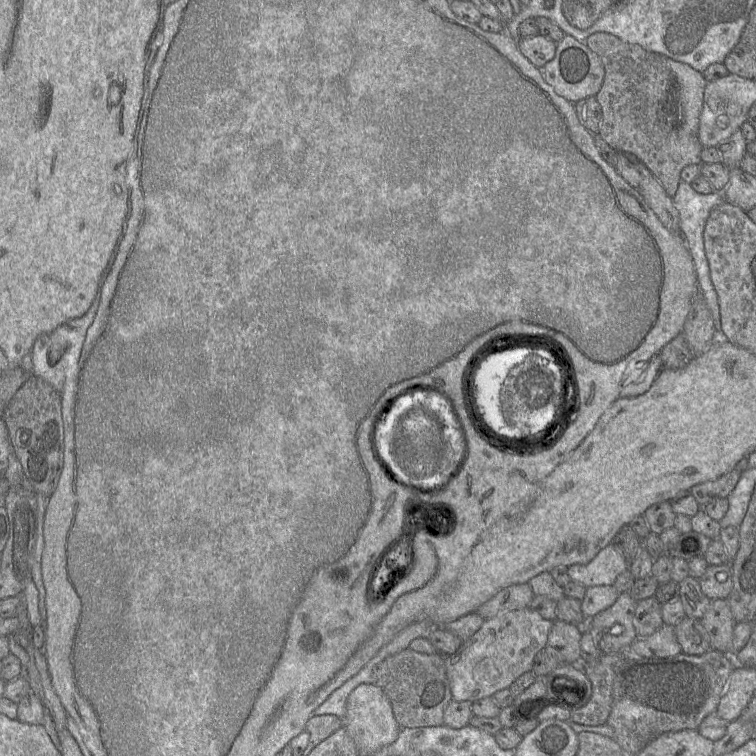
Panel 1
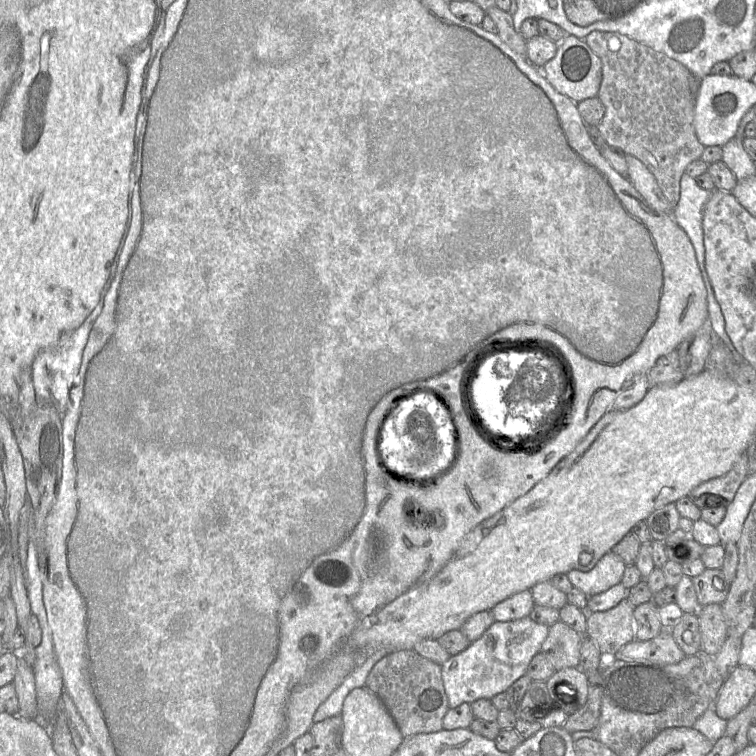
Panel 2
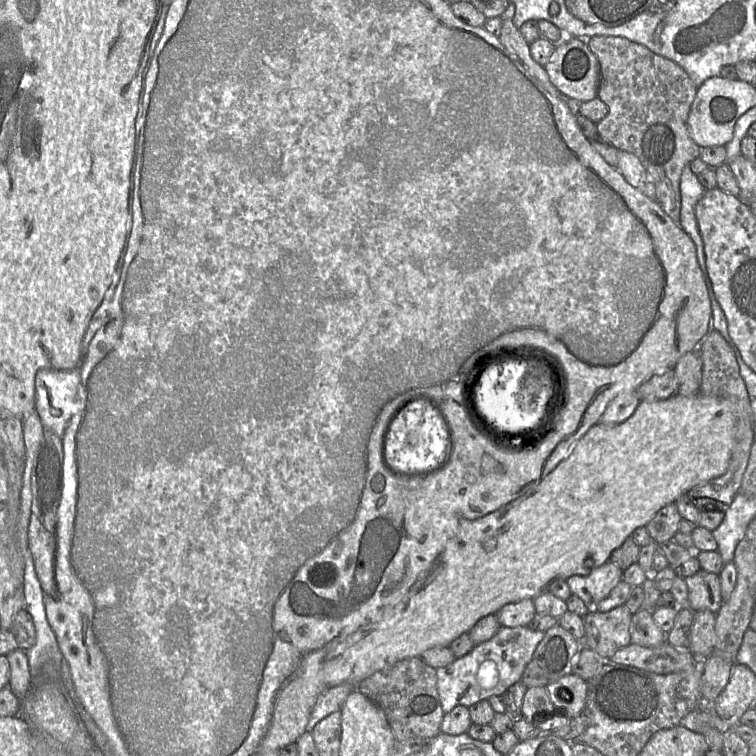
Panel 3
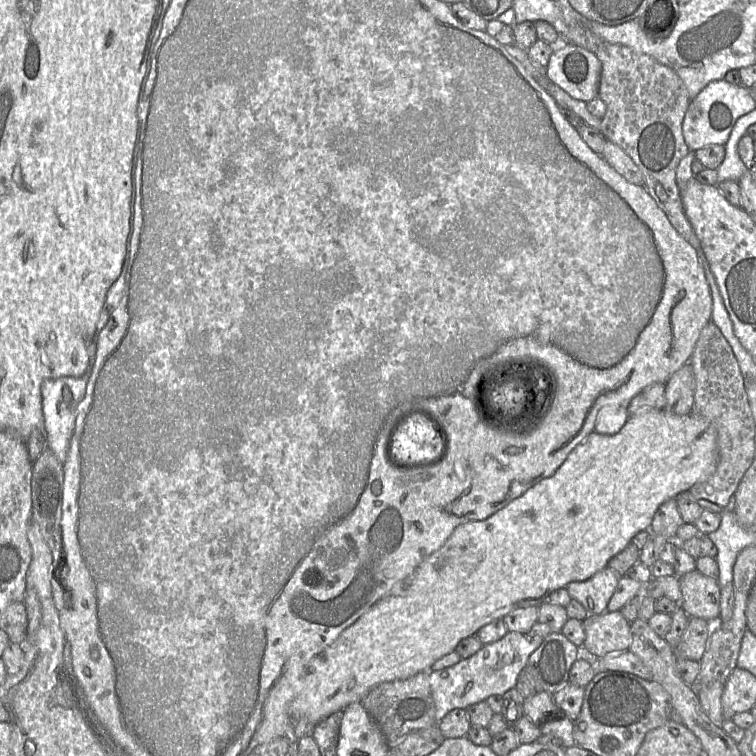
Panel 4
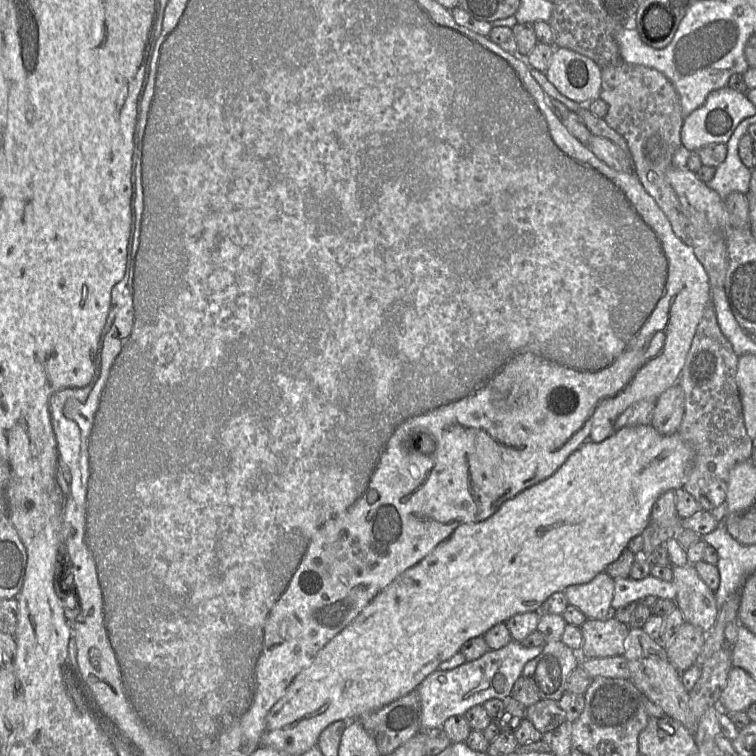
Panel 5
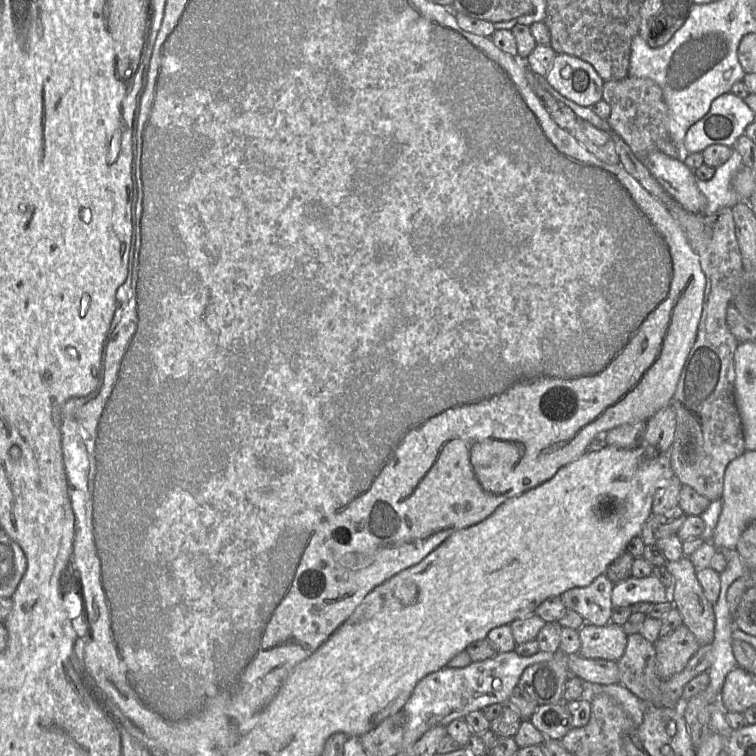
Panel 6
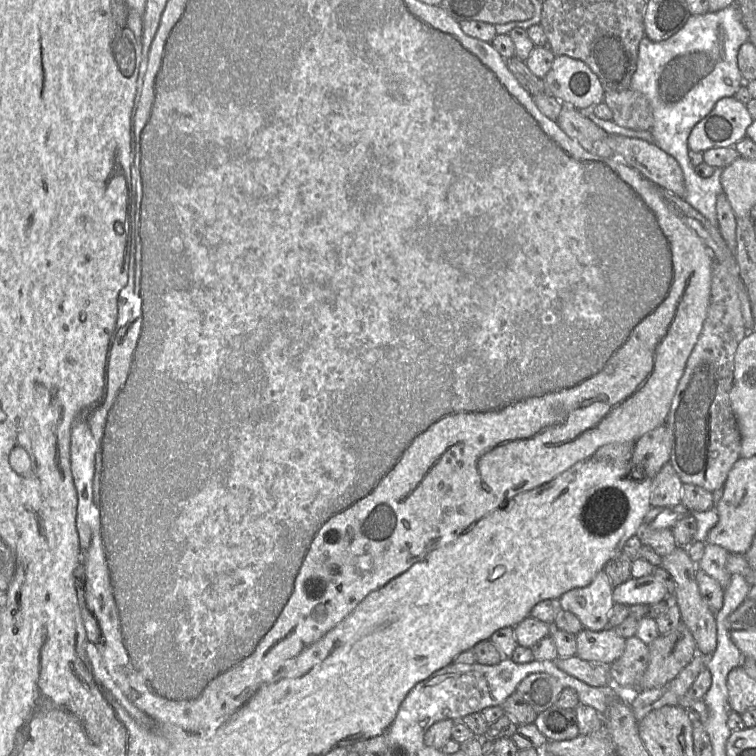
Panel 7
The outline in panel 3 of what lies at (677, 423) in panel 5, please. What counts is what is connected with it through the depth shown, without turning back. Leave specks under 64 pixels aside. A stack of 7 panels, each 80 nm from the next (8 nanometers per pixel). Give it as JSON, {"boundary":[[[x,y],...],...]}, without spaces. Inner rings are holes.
{"boundary":[[[698,350],[684,354],[674,367],[677,378],[677,395],[693,396],[699,393],[702,380],[702,359]]]}

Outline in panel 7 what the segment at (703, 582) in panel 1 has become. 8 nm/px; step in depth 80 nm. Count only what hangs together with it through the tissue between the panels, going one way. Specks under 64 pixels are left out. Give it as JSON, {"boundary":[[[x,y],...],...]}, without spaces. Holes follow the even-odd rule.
{"boundary":[[[677,547],[669,555],[662,557],[662,563],[660,566],[663,567],[675,581],[675,594],[671,599],[678,605],[681,614],[681,621],[692,633],[698,653],[704,656],[711,655],[717,647],[715,613],[710,610],[700,595],[695,576],[697,566],[690,559],[686,548],[683,547]]]}

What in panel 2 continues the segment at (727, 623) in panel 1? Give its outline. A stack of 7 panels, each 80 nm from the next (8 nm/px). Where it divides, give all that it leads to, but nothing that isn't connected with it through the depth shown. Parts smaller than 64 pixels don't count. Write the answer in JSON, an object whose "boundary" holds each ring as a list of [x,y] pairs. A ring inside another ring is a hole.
{"boundary":[[[706,605],[701,608],[697,617],[701,633],[701,651],[709,655],[717,654],[728,637],[722,605]]]}

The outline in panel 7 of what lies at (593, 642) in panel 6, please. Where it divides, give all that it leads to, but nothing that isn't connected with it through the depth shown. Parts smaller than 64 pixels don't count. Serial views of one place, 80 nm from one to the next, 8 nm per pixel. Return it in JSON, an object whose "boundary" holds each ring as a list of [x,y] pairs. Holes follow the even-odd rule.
{"boundary":[[[606,627],[600,631],[583,628],[576,634],[576,656],[589,662],[612,664],[620,658],[626,647],[626,639],[615,627]]]}

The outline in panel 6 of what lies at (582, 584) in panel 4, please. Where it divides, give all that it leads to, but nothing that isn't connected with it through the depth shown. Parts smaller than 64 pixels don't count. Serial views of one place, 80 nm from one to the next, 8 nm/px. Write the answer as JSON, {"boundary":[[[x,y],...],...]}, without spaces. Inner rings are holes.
{"boundary":[[[601,574],[586,587],[575,587],[564,592],[562,601],[567,609],[579,613],[585,623],[604,626],[611,622],[613,585],[606,574]]]}

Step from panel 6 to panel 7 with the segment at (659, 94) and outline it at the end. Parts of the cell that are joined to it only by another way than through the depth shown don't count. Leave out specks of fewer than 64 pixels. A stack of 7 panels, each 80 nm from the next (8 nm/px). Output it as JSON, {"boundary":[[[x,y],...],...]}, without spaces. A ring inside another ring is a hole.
{"boundary":[[[631,88],[621,92],[604,91],[603,102],[613,112],[612,121],[632,130],[650,130],[653,112],[648,99]]]}

